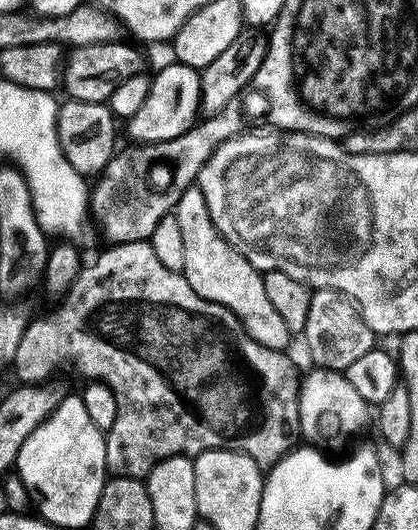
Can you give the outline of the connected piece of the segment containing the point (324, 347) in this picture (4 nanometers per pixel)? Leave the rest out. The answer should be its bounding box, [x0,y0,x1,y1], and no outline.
[304,289,376,371]

